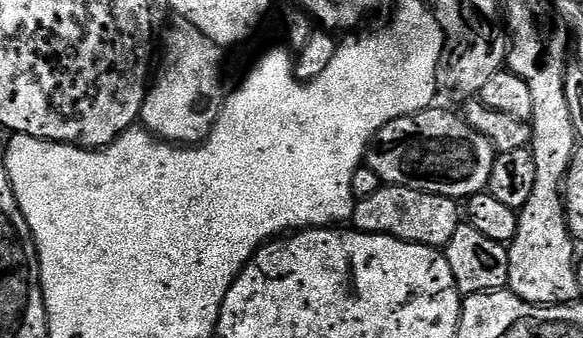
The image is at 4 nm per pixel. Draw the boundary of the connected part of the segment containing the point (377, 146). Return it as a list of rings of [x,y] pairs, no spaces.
[[[435,109],[418,110],[415,114],[406,114],[385,124],[385,128],[376,132],[370,146],[367,147],[365,164],[373,168],[380,183],[388,186],[413,188],[417,192],[429,192],[456,200],[466,200],[472,198],[474,194],[484,193],[497,153],[495,145],[485,136],[481,136],[481,132],[473,129],[466,118],[458,113],[455,115],[447,110]]]

